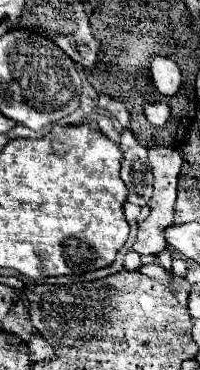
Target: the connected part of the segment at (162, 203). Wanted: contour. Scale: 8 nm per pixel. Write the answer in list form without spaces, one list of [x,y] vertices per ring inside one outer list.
[[[152,147],[148,151],[148,159],[150,159],[152,173],[154,173],[154,195],[150,199],[152,213],[144,221],[140,221],[136,242],[133,246],[133,249],[141,255],[154,255],[167,247],[166,240],[162,236],[162,231],[166,227],[170,227],[172,219],[174,219],[176,181],[178,181],[178,173],[180,173],[180,167],[182,167],[182,155],[174,147]]]

